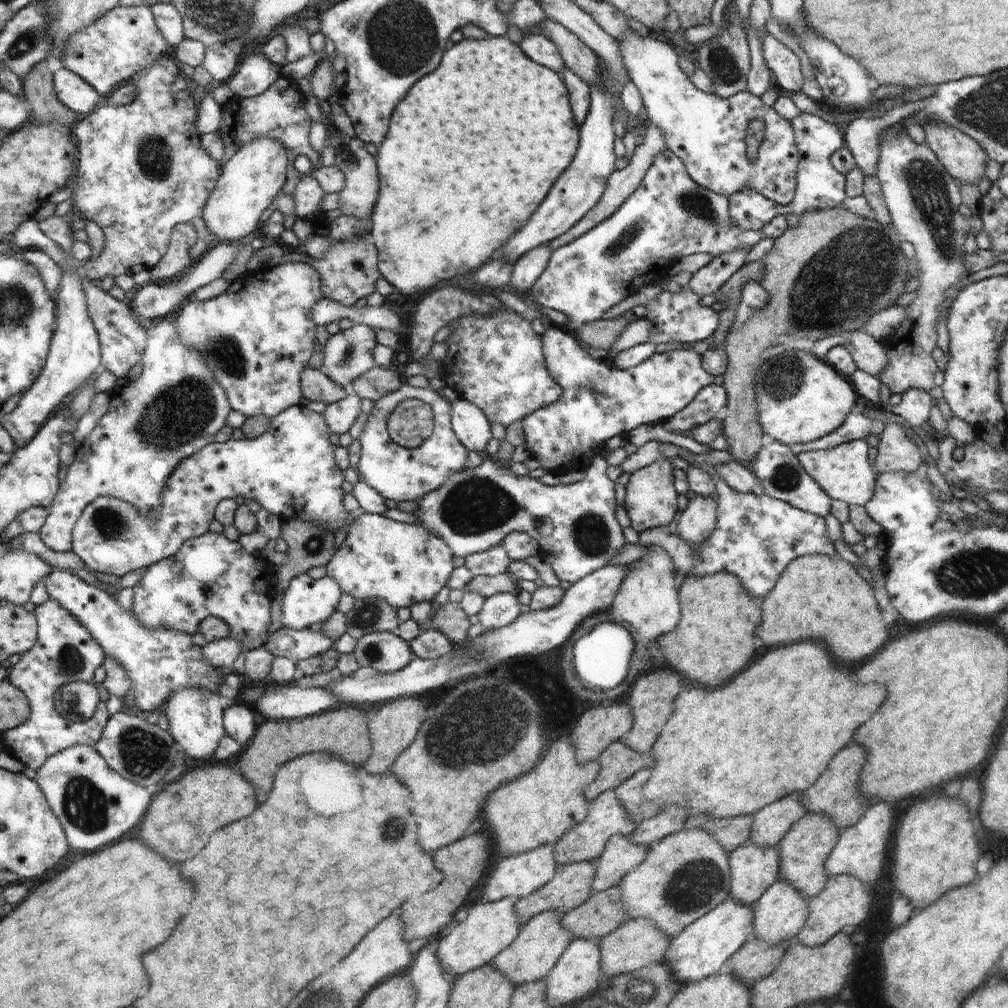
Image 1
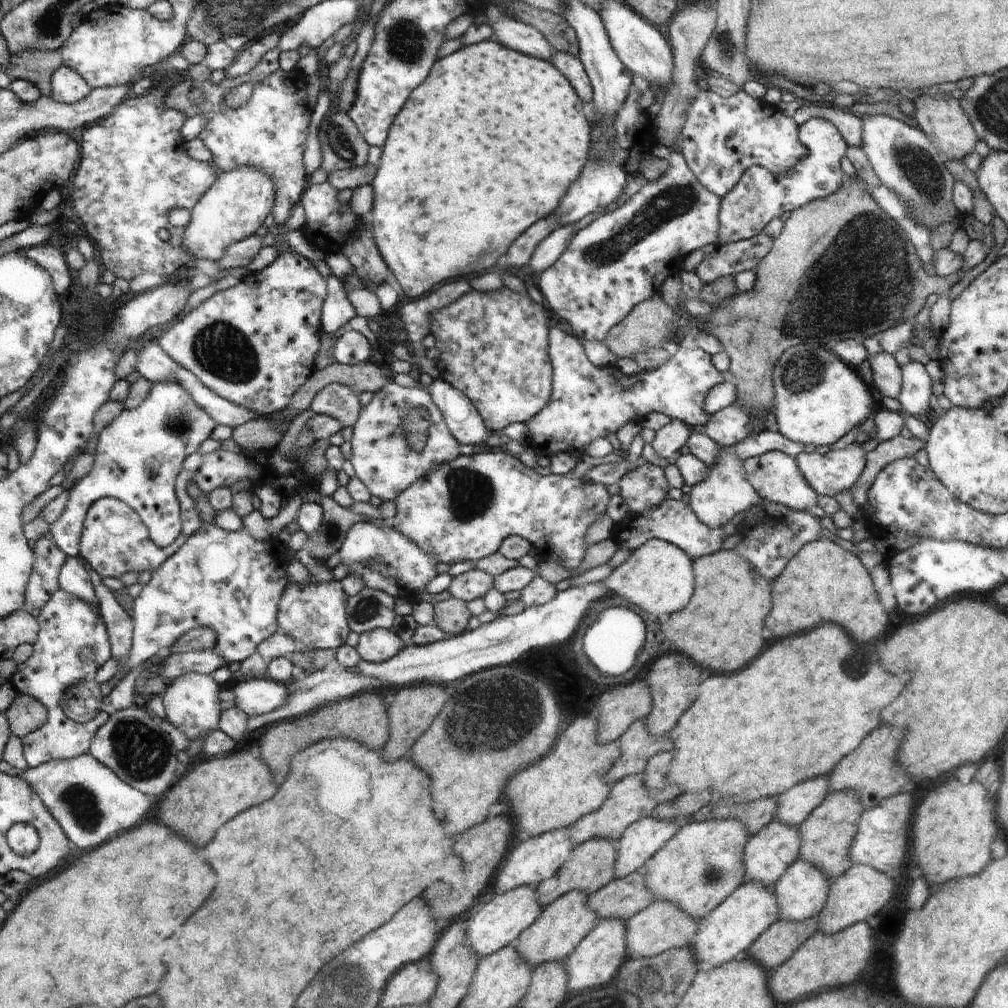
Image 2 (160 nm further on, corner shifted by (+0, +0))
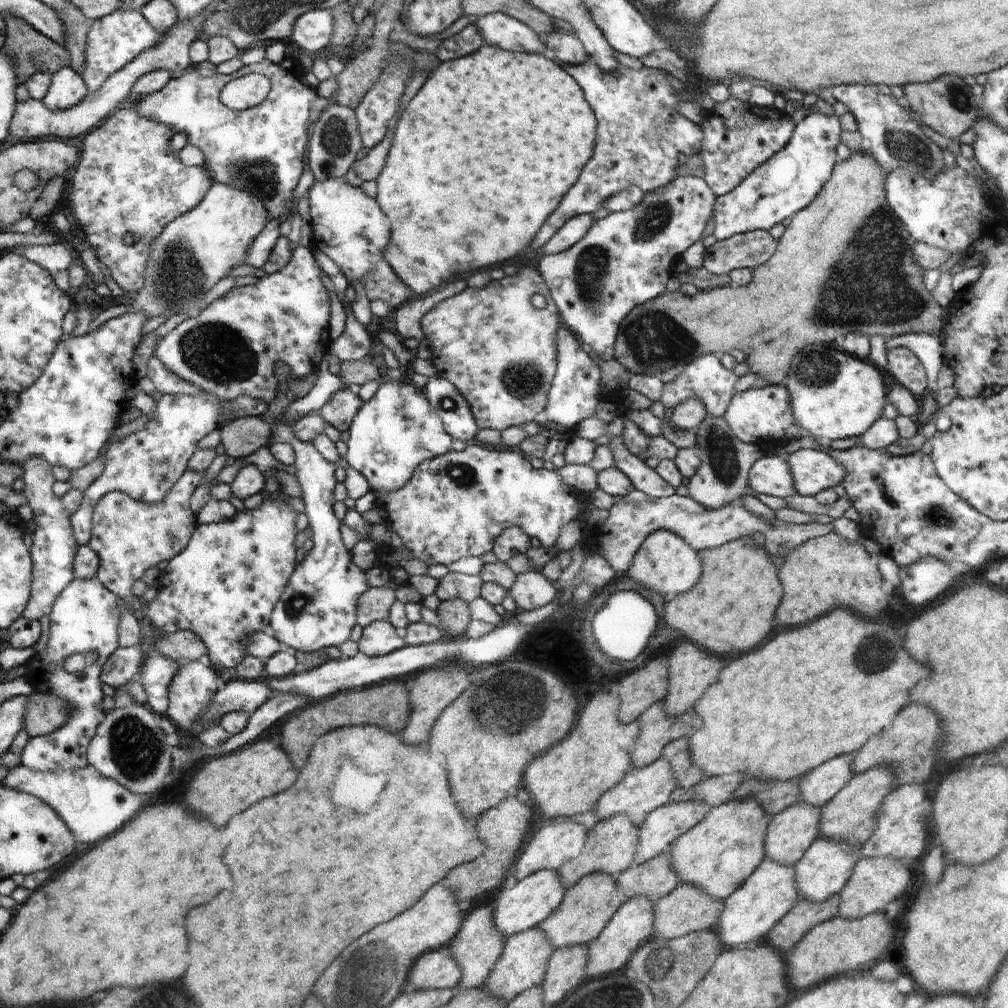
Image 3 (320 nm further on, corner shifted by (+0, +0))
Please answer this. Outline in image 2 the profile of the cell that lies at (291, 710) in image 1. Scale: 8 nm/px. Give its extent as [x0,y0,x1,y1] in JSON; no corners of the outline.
[234,677,288,717]

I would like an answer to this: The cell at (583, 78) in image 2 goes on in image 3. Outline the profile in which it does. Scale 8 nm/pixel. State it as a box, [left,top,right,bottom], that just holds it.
[539,30,590,66]

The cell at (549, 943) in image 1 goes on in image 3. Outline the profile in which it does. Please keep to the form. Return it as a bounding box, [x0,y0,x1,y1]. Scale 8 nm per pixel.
[538,873,629,947]

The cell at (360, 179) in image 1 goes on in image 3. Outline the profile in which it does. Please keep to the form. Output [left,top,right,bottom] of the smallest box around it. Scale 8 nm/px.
[307,100,362,181]

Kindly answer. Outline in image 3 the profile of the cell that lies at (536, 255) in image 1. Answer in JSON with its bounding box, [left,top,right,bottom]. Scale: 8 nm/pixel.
[543,214,594,254]

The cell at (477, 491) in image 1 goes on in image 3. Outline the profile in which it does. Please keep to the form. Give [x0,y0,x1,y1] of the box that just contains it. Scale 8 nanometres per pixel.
[377,444,579,566]

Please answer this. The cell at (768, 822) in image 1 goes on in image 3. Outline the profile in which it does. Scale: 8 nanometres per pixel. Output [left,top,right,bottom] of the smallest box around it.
[799,753,856,807]

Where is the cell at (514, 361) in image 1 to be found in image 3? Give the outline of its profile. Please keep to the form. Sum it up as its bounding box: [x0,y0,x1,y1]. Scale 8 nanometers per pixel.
[421,266,561,432]

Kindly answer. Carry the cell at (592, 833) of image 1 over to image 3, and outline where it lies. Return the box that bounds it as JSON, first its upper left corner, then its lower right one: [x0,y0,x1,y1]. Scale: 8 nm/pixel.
[593,757,678,826]

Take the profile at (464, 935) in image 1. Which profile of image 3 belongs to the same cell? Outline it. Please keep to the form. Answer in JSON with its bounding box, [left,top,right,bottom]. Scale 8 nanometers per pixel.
[493,869,566,938]

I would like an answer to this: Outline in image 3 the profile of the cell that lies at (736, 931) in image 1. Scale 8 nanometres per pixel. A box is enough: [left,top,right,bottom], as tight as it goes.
[714,858,800,948]

